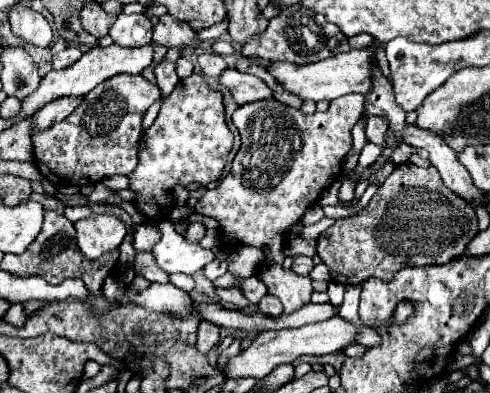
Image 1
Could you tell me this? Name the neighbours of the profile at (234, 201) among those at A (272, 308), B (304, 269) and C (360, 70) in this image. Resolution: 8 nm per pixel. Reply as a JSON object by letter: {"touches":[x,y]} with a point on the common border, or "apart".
{"A":{"touches":[278,300]},"B":{"touches":[299,274]},"C":{"touches":[347,94]}}

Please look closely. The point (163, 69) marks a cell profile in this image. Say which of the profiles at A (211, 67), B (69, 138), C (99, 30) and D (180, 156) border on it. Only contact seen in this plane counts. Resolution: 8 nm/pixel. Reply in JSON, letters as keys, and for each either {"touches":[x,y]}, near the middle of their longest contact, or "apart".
{"A":"apart","B":{"touches":[159,89]},"C":"apart","D":{"touches":[172,89]}}

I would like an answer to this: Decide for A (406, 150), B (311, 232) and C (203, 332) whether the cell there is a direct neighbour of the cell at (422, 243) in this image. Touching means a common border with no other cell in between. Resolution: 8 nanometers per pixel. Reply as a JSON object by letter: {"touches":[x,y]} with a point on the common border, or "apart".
{"A":{"touches":[403,162]},"B":{"touches":[325,230]},"C":"apart"}

